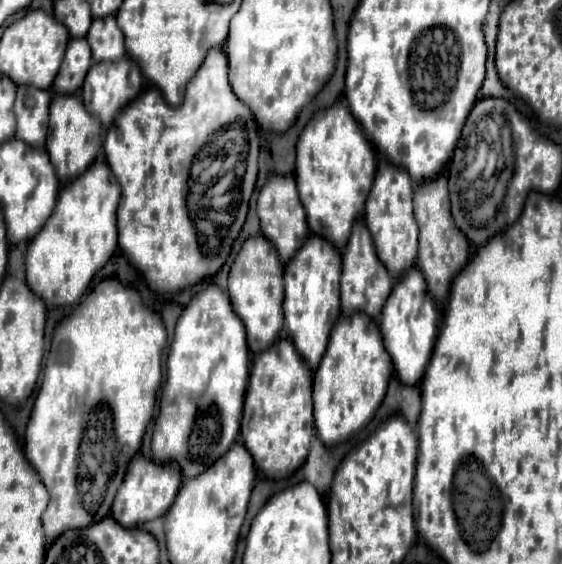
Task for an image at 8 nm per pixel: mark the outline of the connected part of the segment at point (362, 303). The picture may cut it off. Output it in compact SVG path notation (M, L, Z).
M364 220L356 222L352 226L352 234L348 238L348 246L342 250L342 314L350 316L354 312L366 312L368 316L376 318L380 314L380 306L384 306L390 290L392 290L392 276L388 270L384 270L384 264L380 258L376 258L376 246L372 246L372 234L368 234L368 228L364 226Z

